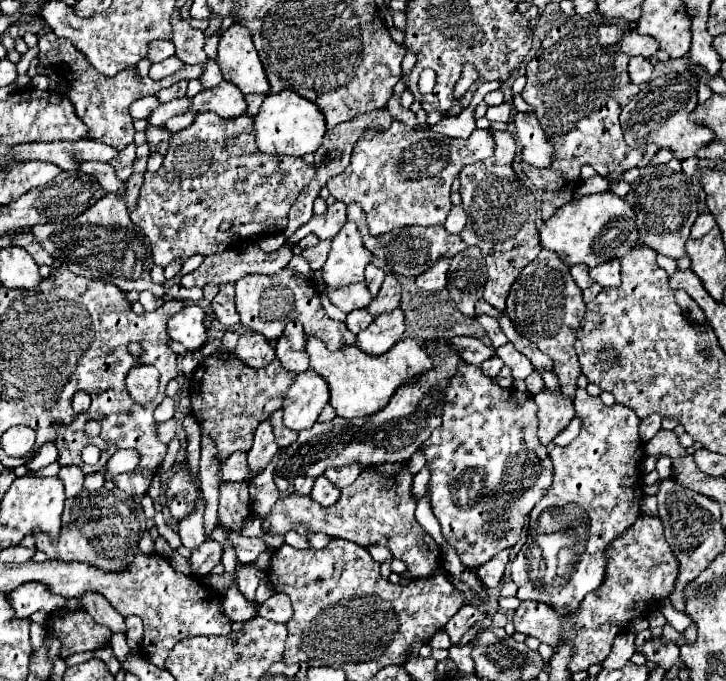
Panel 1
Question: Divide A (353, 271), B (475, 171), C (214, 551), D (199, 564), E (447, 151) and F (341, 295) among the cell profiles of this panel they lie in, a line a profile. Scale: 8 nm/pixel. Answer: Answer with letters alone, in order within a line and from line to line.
A
B
C D
E
F

